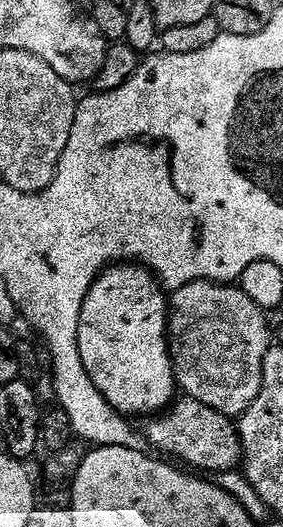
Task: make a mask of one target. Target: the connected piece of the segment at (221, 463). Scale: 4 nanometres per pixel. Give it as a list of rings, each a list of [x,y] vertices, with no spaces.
[[[185,394],[179,395],[169,408],[151,415],[145,424],[144,435],[147,445],[151,449],[154,447],[167,452],[162,453],[167,457],[175,456],[170,457],[175,461],[183,460],[178,462],[187,469],[210,474],[206,472],[230,472],[234,467],[237,469],[241,465],[242,443],[238,440],[235,421],[212,410],[212,406],[204,406],[204,402],[196,402],[196,398]]]

